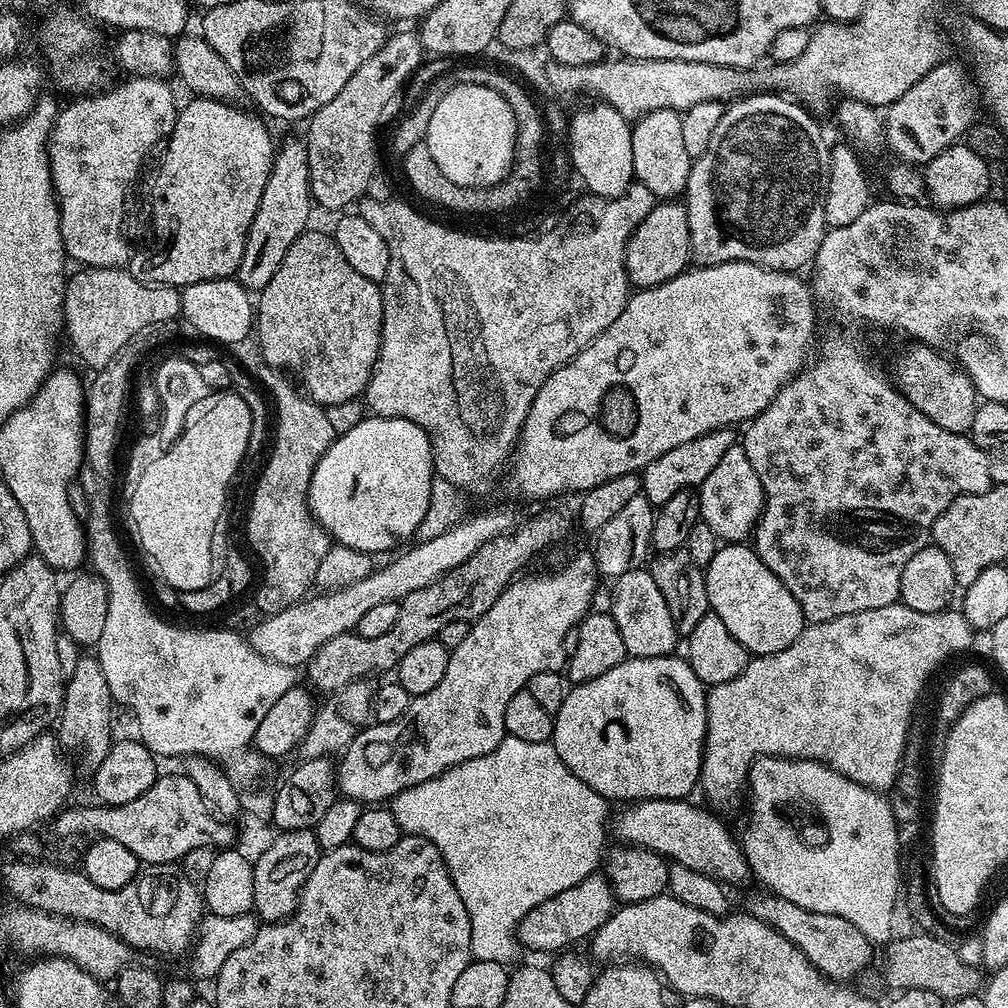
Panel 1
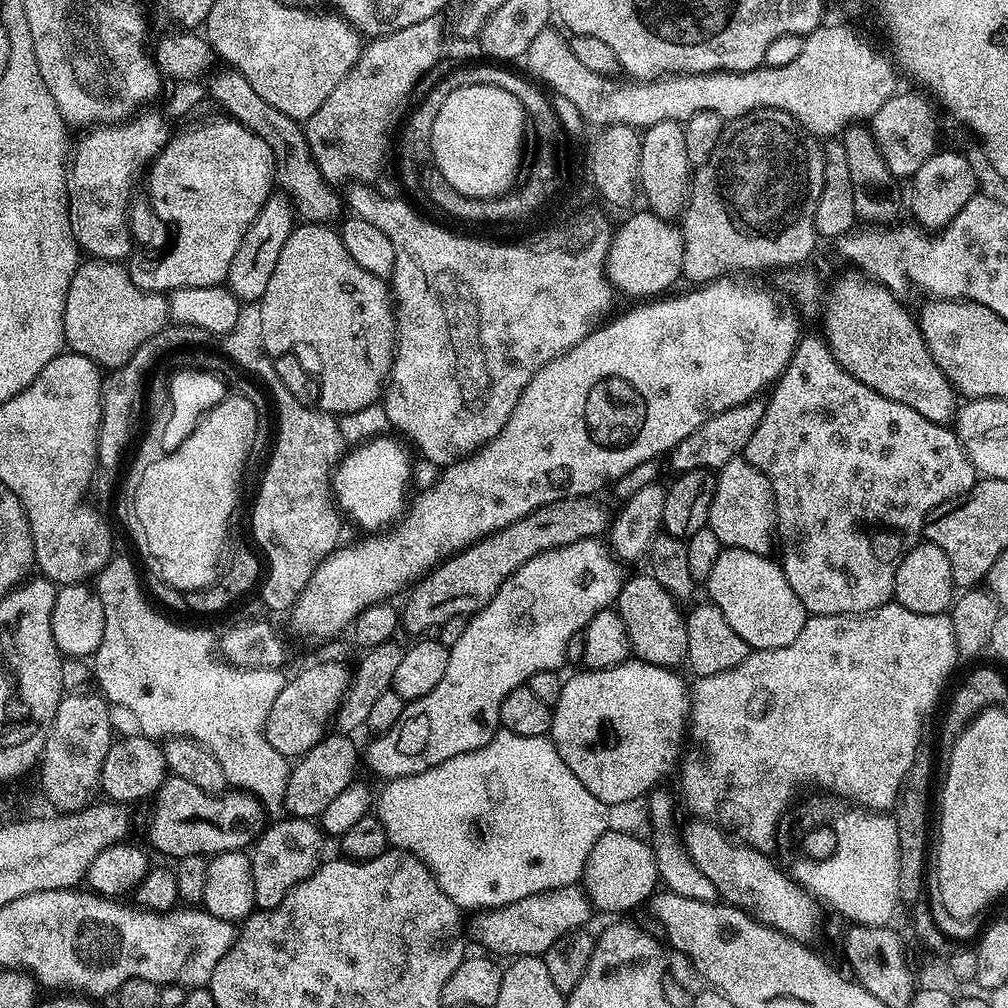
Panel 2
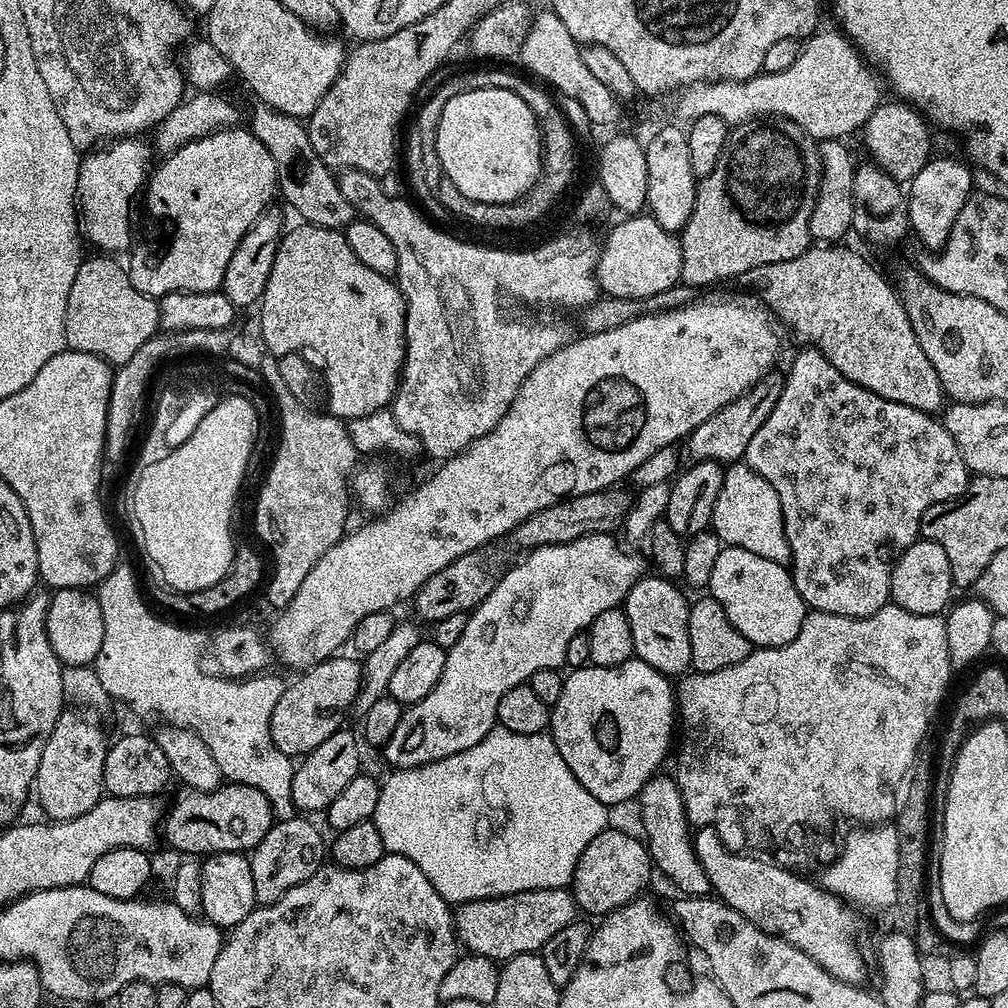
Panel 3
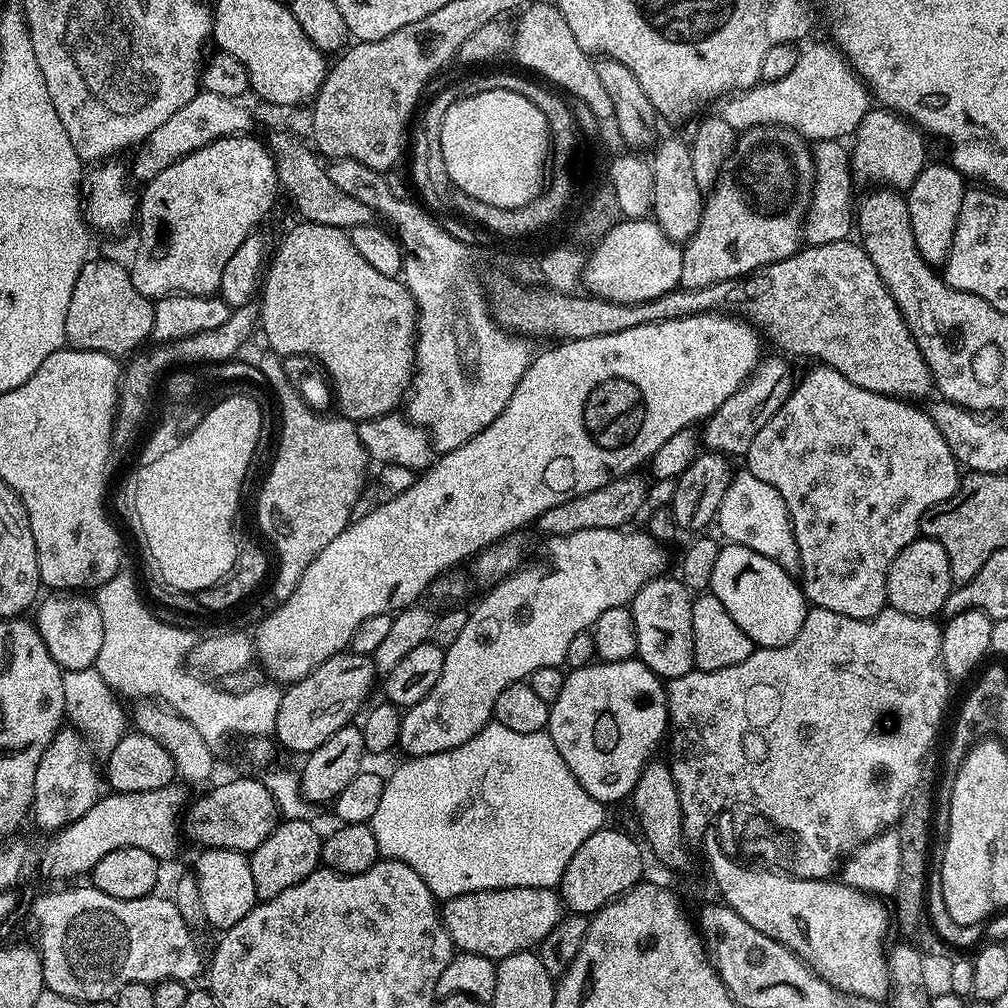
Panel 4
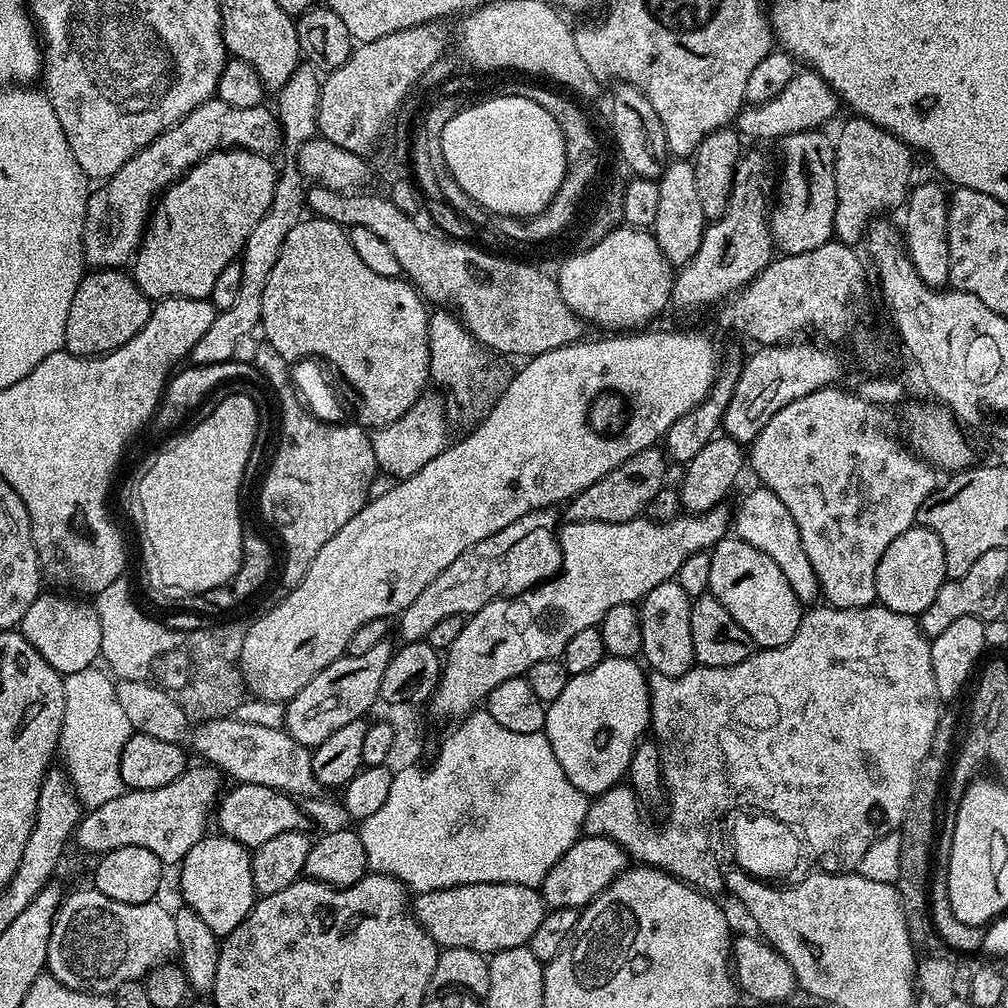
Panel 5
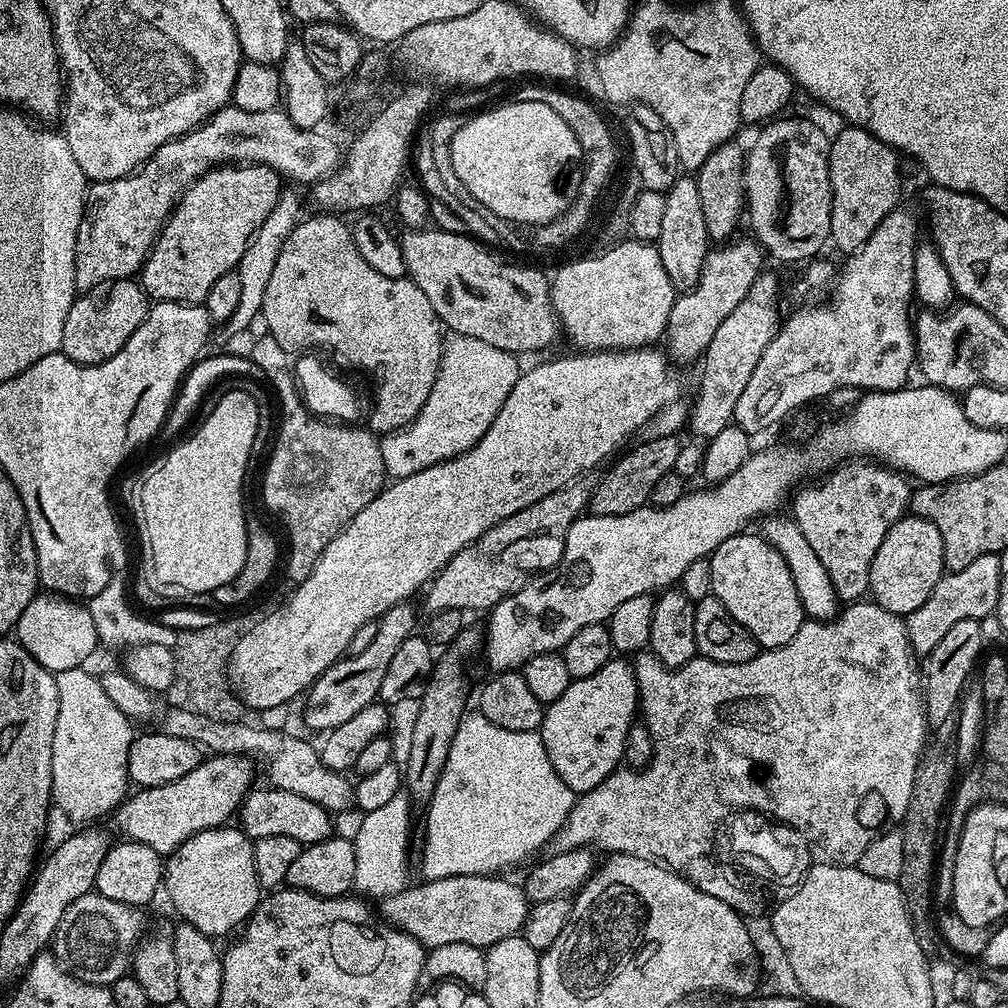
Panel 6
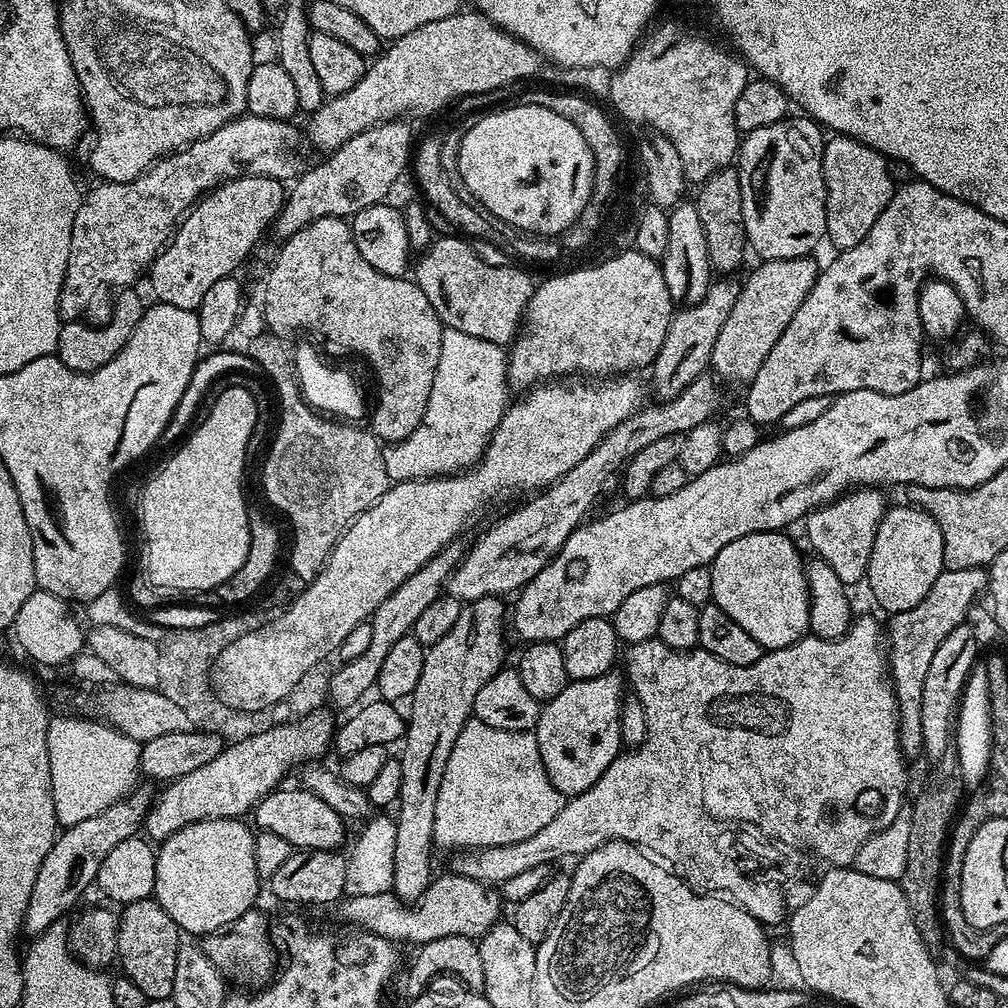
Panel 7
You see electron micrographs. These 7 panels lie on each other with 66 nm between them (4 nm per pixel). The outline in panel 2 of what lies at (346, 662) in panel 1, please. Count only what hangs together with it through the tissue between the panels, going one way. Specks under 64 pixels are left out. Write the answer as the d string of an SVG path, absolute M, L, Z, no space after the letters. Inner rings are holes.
M574 496L567 500L550 502L518 518L518 522L484 536L470 547L437 563L427 573L429 576L412 593L407 593L409 596L404 608L402 604L403 631L408 631L412 638L420 638L431 633L428 632L431 628L432 631L439 630L446 622L450 622L450 618L471 618L488 605L502 582L506 582L510 574L530 562L530 558L540 552L549 552L551 548L603 537L609 531L610 516L600 509L596 500L599 499Z

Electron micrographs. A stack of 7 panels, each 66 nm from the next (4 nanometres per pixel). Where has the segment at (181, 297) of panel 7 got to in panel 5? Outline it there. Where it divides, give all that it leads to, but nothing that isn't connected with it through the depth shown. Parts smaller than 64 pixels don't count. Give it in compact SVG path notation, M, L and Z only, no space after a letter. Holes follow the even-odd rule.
M221 148L198 162L176 183L164 189L151 209L144 238L136 249L130 272L136 284L153 301L166 296L185 296L199 300L211 297L218 274L226 270L243 253L250 238L250 230L262 222L262 214L270 210L274 186L278 175L277 165L272 165L262 152L248 152L244 148Z

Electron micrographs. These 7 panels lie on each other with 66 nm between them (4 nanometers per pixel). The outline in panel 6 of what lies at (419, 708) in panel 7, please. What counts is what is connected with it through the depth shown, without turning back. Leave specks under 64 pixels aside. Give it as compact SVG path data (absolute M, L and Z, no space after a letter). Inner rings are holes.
M465 626L458 638L447 649L444 657L435 661L432 676L428 679L426 690L418 701L420 709L416 712L416 721L412 724L412 737L408 740L408 761L402 764L402 780L406 792L413 801L427 802L432 799L438 786L438 778L446 766L450 754L450 742L460 725L460 719L466 714L464 699L468 692L464 689L464 659L482 644L482 632L472 626Z

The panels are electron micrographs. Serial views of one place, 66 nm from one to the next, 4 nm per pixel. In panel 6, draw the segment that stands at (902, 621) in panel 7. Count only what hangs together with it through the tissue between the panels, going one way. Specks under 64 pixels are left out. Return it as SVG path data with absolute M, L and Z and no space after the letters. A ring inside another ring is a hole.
M982 554L982 558L970 562L970 566L966 566L966 570L948 572L941 576L938 586L934 586L930 598L926 598L926 602L922 602L922 606L911 612L906 618L908 641L913 653L917 657L927 658L934 650L934 646L938 646L938 642L942 642L942 637L957 622L982 621L987 616L993 615L998 602L999 585L1000 558L997 554Z

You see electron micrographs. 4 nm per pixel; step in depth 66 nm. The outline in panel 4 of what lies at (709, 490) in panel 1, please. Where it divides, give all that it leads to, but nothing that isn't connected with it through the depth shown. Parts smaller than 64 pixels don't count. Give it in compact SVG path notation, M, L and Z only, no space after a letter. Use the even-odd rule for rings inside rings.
M747 470L737 471L726 490L726 498L722 498L722 506L718 513L719 535L729 544L746 546L782 566L782 570L796 574L801 571L798 542L792 529L792 519L786 510L786 502L782 502L782 494L770 486L770 482L762 482L762 478L754 478Z

